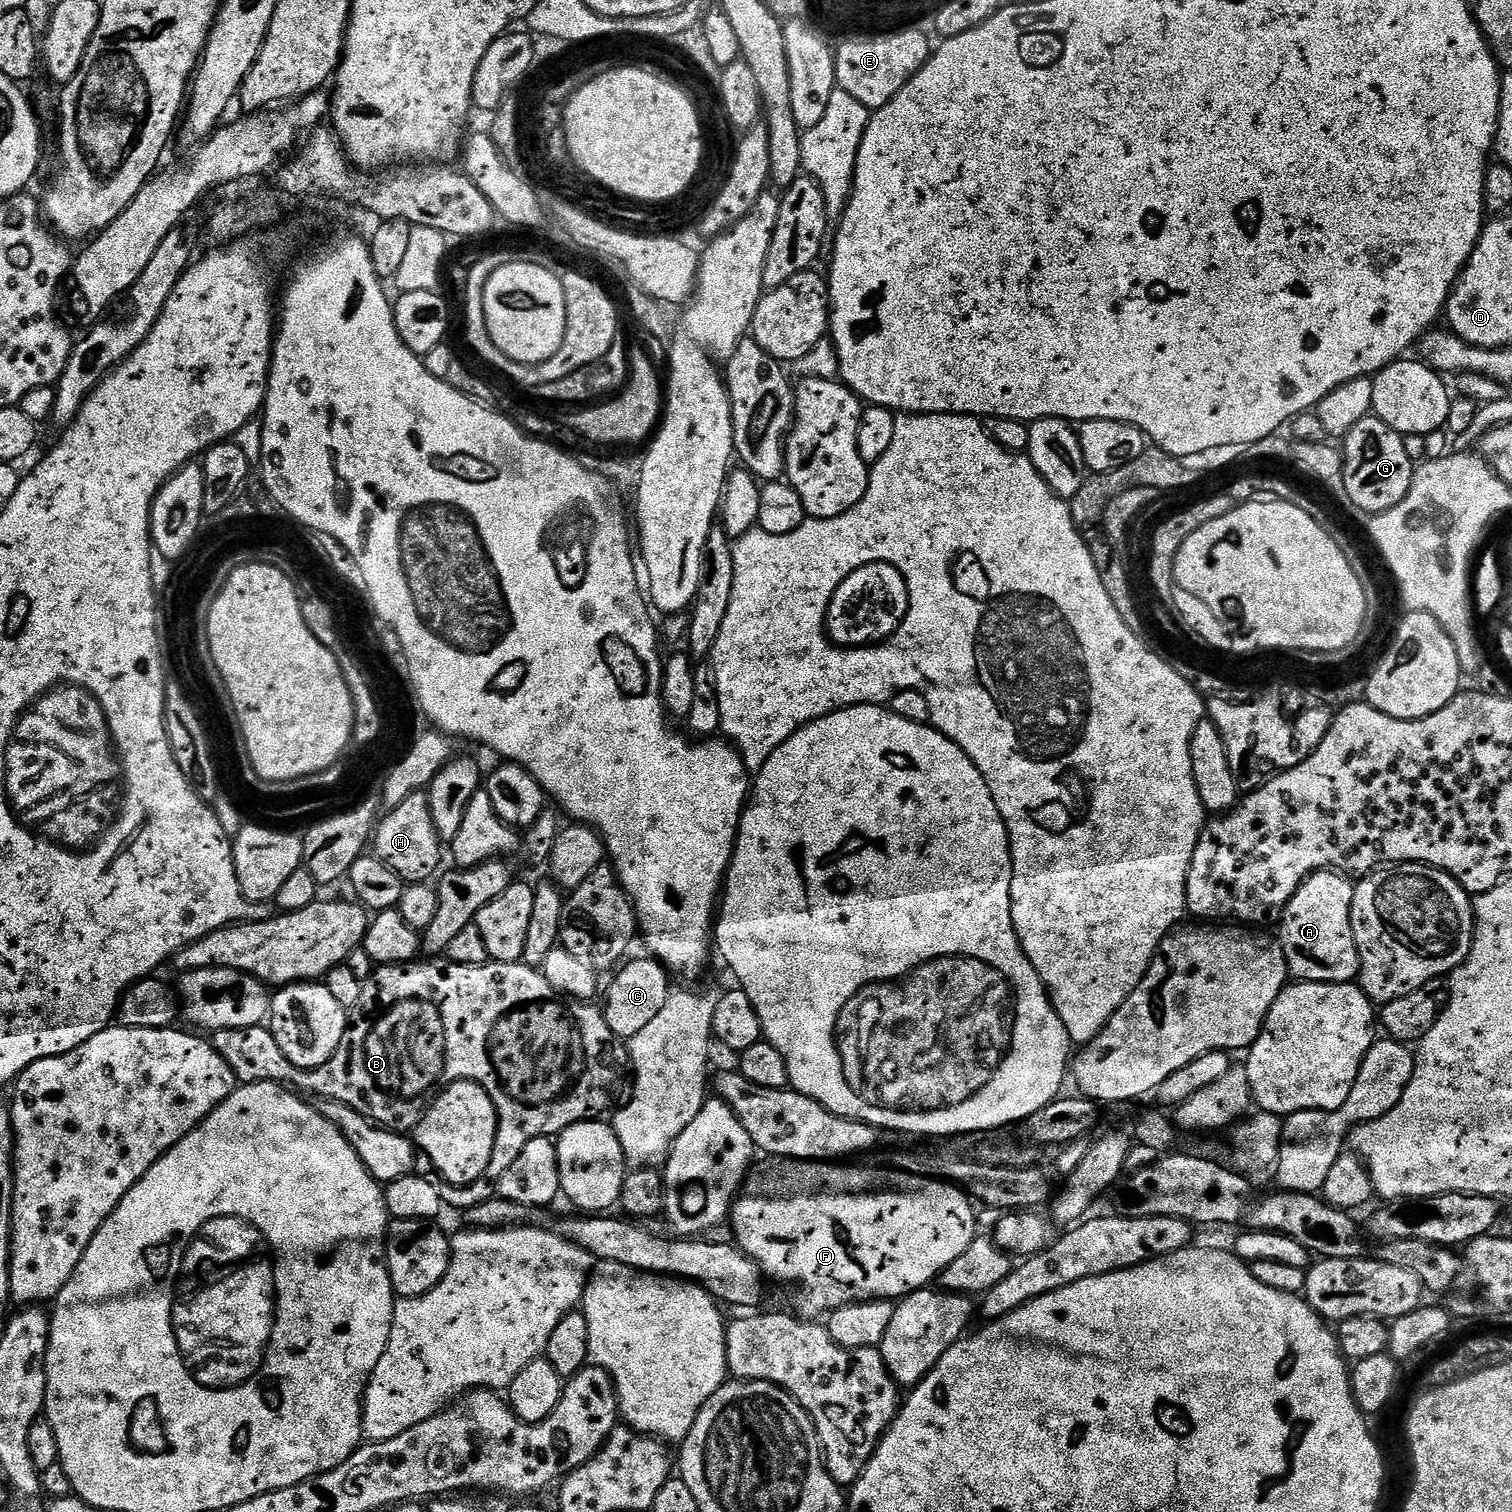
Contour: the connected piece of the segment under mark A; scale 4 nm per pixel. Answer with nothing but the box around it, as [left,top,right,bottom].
[1278,870,1360,984]

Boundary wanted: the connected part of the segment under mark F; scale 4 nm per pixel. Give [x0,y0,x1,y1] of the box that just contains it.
[730,1158,978,1318]

